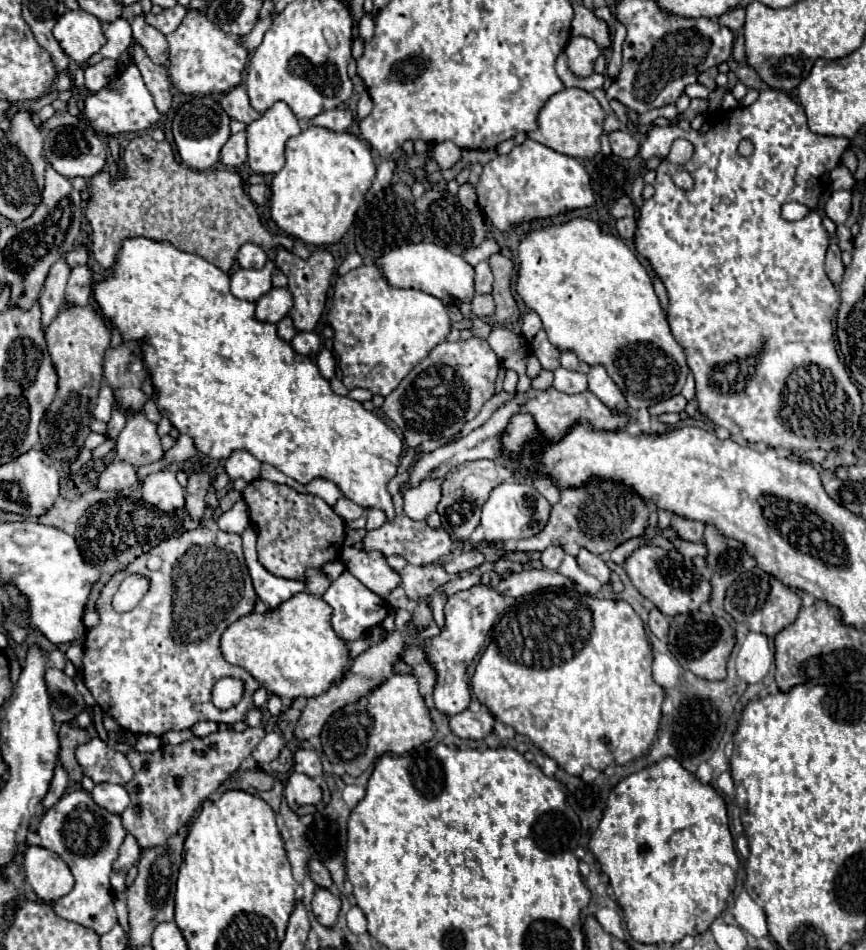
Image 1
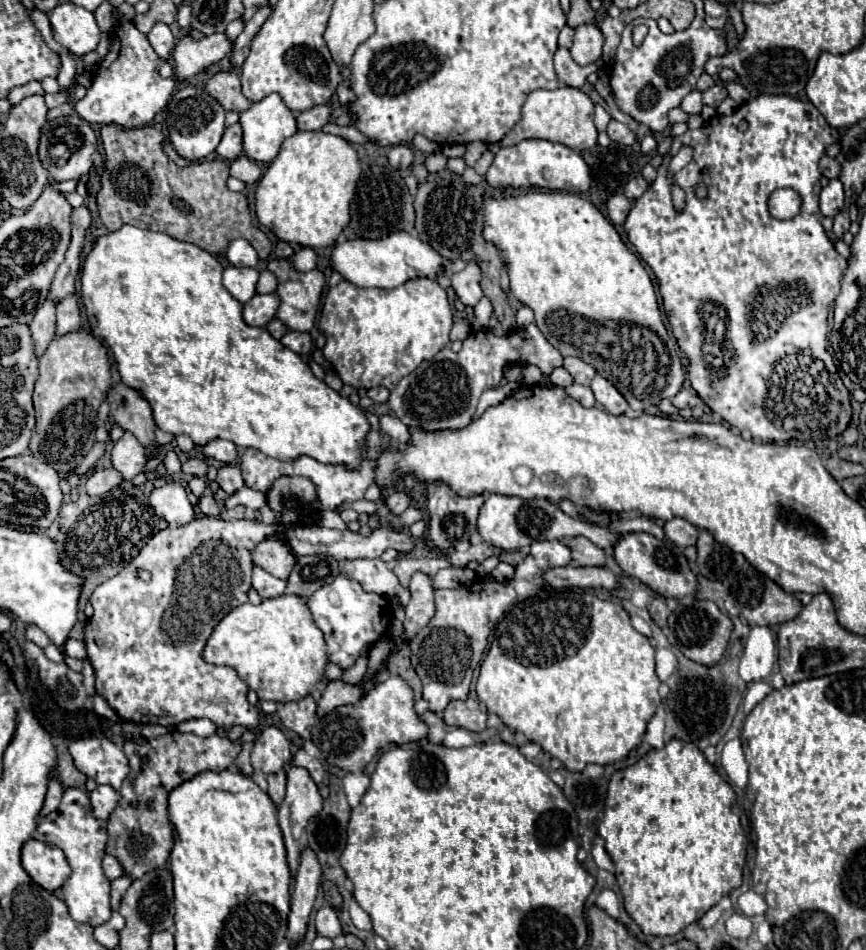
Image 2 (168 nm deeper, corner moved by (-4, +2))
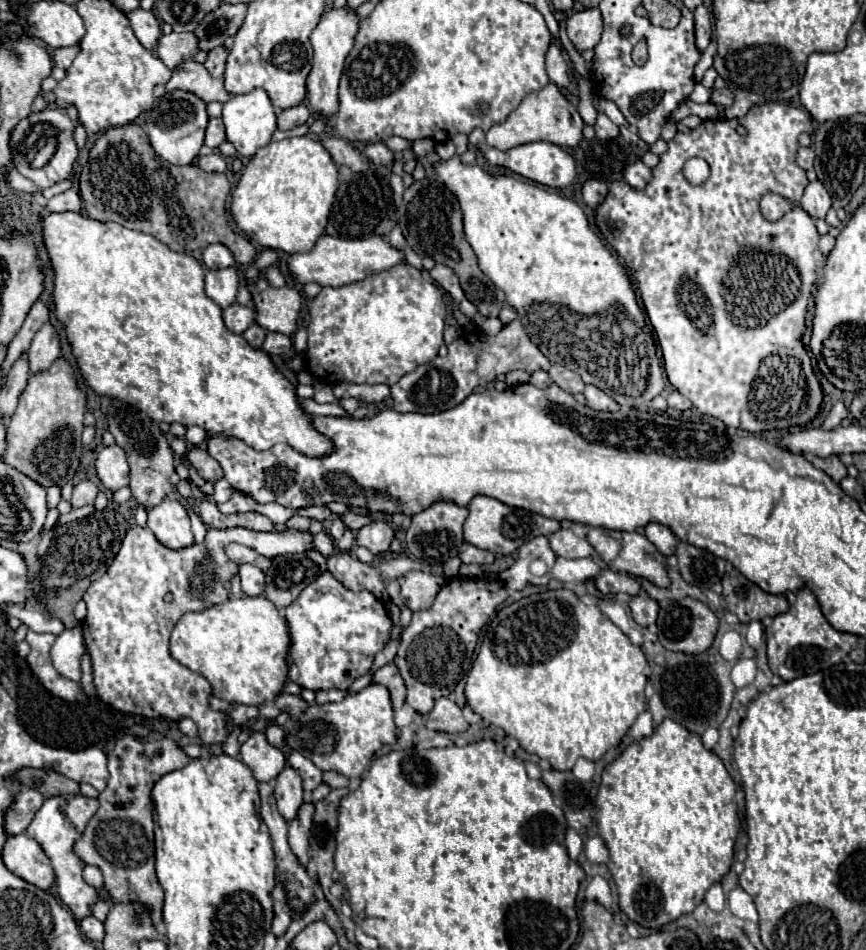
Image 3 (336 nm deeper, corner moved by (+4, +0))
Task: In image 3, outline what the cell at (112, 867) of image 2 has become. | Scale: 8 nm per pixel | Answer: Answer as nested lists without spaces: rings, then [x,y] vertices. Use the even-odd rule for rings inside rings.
[[[86,866],[84,868],[84,880],[94,886],[94,888],[102,888],[104,886],[104,878],[102,878],[102,872],[98,870],[98,866]]]

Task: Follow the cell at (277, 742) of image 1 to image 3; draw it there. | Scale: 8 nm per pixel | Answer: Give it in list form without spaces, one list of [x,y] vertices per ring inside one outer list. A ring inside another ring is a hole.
[[[254,732],[240,748],[242,762],[252,770],[260,782],[274,780],[286,766],[286,756],[280,748],[268,744],[264,732]]]

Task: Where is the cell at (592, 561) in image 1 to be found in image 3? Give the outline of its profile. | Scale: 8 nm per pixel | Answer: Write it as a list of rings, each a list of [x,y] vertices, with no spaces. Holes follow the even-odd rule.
[[[560,528],[558,532],[554,532],[552,536],[548,536],[552,550],[560,556],[560,558],[590,558],[594,556],[594,548],[590,546],[590,542],[586,538],[578,538],[570,528]]]

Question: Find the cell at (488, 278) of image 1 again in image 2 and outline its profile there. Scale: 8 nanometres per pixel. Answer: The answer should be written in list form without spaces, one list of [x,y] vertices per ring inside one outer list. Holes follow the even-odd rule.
[[[476,262],[466,264],[466,268],[462,272],[456,272],[452,276],[452,288],[456,290],[458,298],[466,306],[474,306],[482,298],[480,278],[482,278],[482,272],[480,272],[480,268],[478,268]]]

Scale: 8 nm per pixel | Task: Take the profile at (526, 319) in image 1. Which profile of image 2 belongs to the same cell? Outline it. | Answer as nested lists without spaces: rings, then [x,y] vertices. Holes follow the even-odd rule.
[[[522,306],[522,308],[516,312],[516,324],[518,324],[518,328],[526,328],[526,326],[532,324],[532,322],[534,322],[534,312],[532,312],[530,308]]]

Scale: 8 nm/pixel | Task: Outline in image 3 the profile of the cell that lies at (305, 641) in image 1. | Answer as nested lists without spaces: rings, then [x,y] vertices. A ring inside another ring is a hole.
[[[264,596],[232,598],[226,604],[212,606],[204,612],[184,614],[170,636],[170,654],[186,668],[202,674],[214,688],[214,696],[228,700],[230,704],[260,706],[266,700],[274,700],[288,682],[286,678],[286,650],[290,650],[290,630],[286,630],[286,618]]]

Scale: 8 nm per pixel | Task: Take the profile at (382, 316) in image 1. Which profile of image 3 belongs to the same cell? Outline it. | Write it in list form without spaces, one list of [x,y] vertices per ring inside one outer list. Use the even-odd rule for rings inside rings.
[[[400,264],[392,270],[380,272],[380,274],[372,274],[370,278],[356,282],[356,284],[348,284],[342,288],[322,288],[322,292],[312,300],[310,304],[310,324],[308,324],[308,350],[306,350],[306,358],[308,358],[308,366],[312,370],[314,376],[318,376],[322,382],[326,384],[338,384],[338,382],[352,382],[352,384],[386,384],[392,386],[394,382],[398,382],[404,374],[416,370],[420,364],[430,362],[432,358],[438,356],[438,348],[442,346],[442,330],[444,330],[444,314],[446,314],[446,300],[444,300],[444,292],[432,284],[430,280],[426,280],[422,276],[420,270],[408,266],[408,264]]]

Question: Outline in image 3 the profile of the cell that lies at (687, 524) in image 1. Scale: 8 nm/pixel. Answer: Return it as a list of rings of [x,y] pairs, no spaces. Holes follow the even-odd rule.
[[[648,524],[646,526],[646,538],[664,554],[664,556],[670,556],[676,552],[676,536],[674,532],[668,528],[668,526],[662,526],[662,524]]]

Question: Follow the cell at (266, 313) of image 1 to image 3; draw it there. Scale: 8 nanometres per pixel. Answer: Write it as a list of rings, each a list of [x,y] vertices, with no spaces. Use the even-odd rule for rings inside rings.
[[[232,304],[224,310],[224,322],[226,322],[228,330],[242,334],[254,322],[254,308],[248,308],[242,304]]]

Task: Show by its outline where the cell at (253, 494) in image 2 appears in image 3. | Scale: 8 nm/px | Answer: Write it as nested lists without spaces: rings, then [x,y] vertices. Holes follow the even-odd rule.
[[[224,478],[214,484],[214,502],[216,502],[216,504],[228,502],[232,494],[234,494],[234,488],[232,488]]]

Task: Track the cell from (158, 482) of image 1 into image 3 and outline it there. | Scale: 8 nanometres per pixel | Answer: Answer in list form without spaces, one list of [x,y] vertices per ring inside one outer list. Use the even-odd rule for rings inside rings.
[[[166,496],[158,506],[150,508],[146,528],[150,528],[156,534],[156,538],[168,548],[176,550],[194,544],[190,518],[180,500],[176,498]]]

